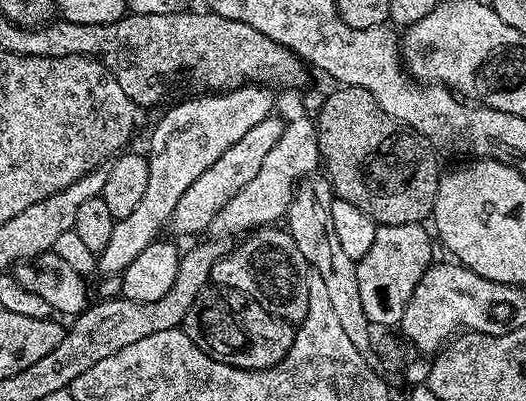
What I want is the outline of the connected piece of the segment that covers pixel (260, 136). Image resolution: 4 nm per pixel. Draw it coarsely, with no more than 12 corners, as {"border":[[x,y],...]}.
{"border":[[284,119],[261,120],[189,184],[169,230],[211,221],[257,176]]}

